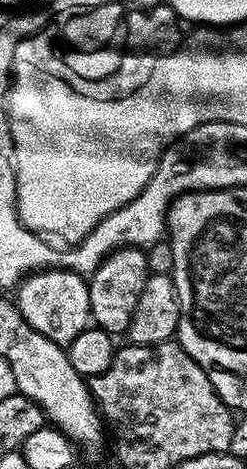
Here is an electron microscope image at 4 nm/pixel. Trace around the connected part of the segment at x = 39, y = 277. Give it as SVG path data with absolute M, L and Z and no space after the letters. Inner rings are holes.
M48 267L46 270L32 272L18 285L19 300L17 307L19 313L37 330L37 334L45 334L54 344L64 346L73 342L77 334L81 334L92 323L91 303L89 302L88 281L69 272L65 268Z

